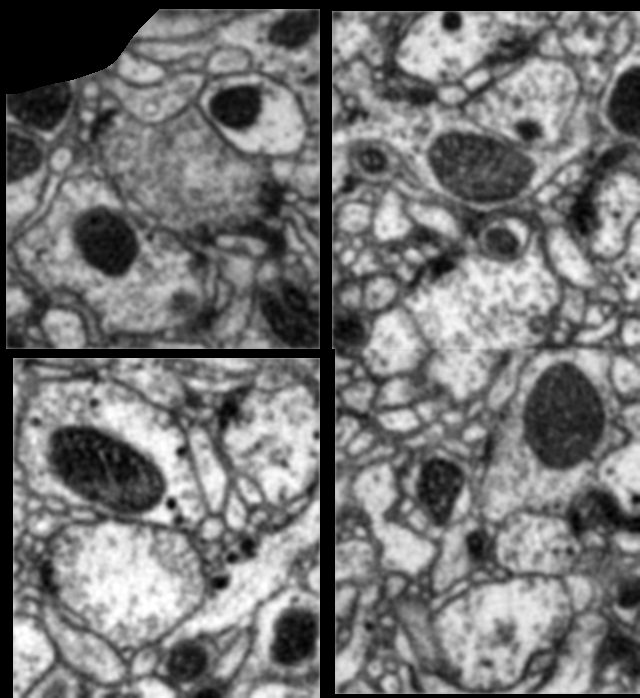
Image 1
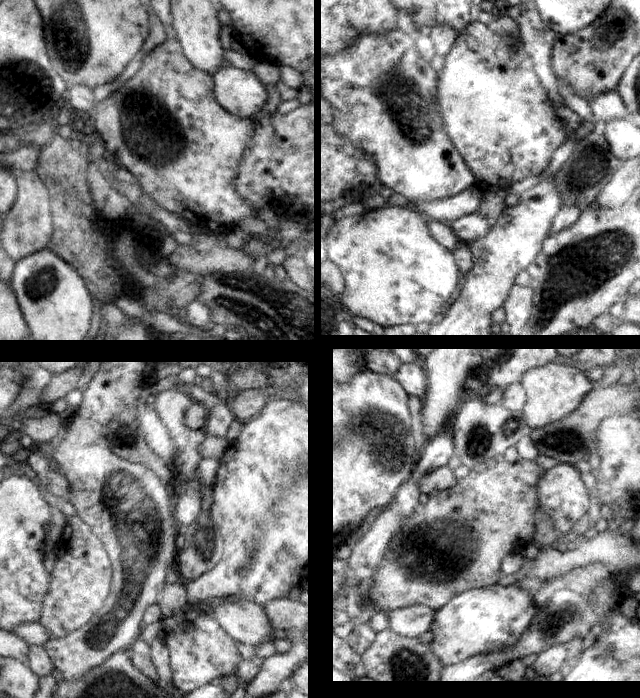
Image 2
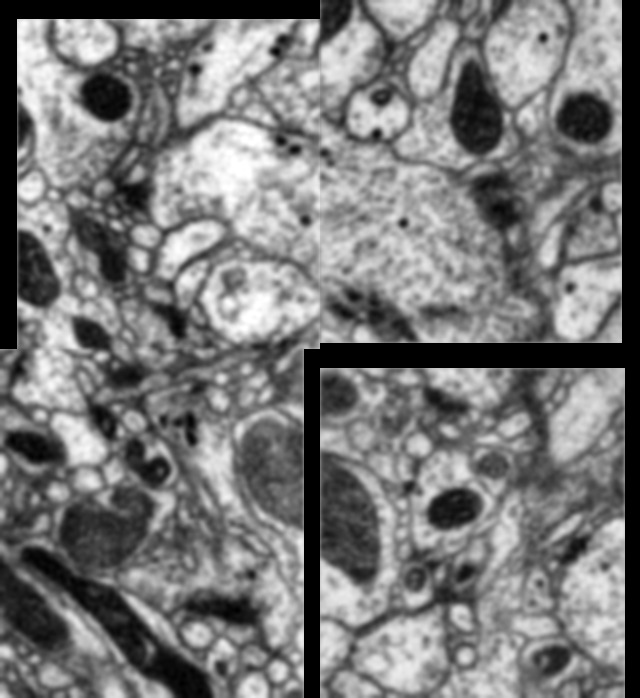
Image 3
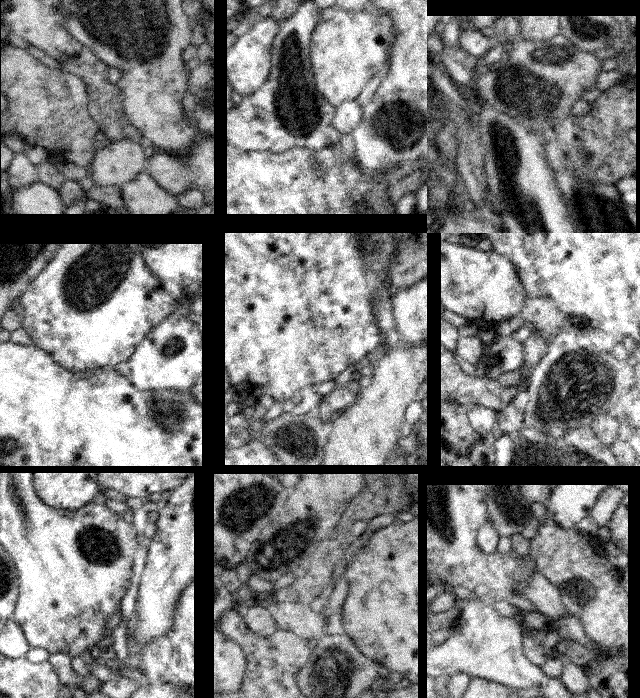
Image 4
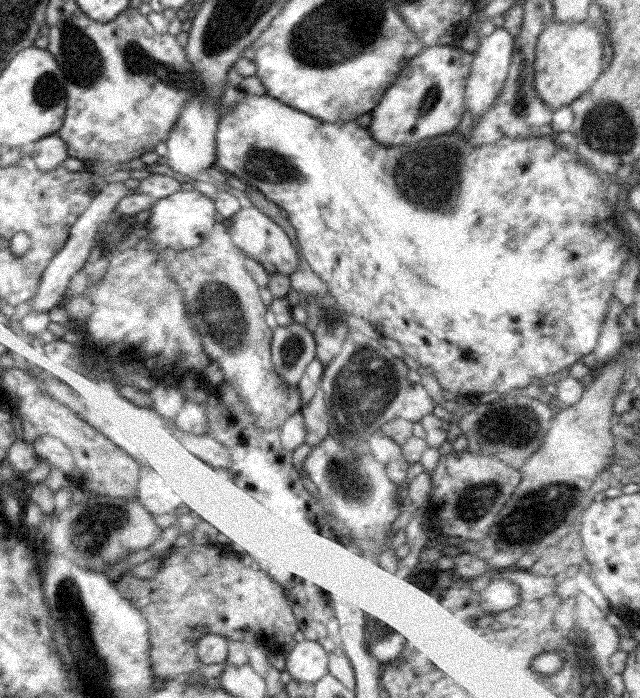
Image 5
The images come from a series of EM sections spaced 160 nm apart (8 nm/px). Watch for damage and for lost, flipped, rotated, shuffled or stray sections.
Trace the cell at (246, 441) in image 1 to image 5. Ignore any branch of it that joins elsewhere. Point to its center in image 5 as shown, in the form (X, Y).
(258, 236)

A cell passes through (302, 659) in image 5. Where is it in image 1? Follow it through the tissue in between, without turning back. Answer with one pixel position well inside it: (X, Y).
(564, 255)

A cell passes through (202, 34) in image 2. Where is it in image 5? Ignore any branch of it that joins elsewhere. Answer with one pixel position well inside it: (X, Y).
(491, 65)

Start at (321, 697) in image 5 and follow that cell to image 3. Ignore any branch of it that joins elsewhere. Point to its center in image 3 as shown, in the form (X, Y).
(354, 689)

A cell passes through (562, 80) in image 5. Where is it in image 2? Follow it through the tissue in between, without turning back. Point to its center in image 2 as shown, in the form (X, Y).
(93, 19)

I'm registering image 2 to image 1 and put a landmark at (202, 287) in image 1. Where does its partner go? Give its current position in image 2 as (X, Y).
(227, 223)

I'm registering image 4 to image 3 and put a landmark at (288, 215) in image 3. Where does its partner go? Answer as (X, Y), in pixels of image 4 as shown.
(51, 435)

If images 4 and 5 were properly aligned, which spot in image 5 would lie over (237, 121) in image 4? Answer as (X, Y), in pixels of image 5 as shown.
(461, 125)

